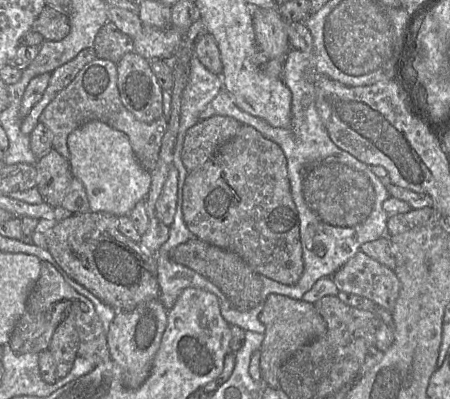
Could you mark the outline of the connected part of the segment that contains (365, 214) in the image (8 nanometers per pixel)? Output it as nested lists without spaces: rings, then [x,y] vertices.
[[[315,43],[311,52],[302,52],[291,48],[285,55],[281,79],[292,93],[291,122],[288,127],[274,127],[265,120],[243,111],[224,88],[200,114],[200,119],[215,115],[233,117],[242,125],[254,127],[264,137],[277,143],[283,150],[287,160],[291,194],[300,220],[300,237],[304,260],[302,276],[295,284],[286,285],[261,275],[262,291],[258,303],[250,308],[237,309],[232,307],[226,295],[204,276],[174,262],[170,258],[171,251],[192,238],[193,234],[186,226],[183,218],[182,199],[185,180],[180,187],[181,172],[173,156],[172,165],[177,168],[179,173],[176,212],[170,225],[168,239],[156,253],[160,300],[167,310],[174,306],[184,289],[189,287],[200,288],[213,293],[218,298],[221,314],[228,324],[239,326],[245,331],[265,334],[265,326],[259,320],[259,314],[268,295],[277,293],[300,300],[317,280],[331,277],[361,250],[364,243],[389,236],[387,231],[389,215],[383,209],[383,202],[390,197],[386,182],[376,176],[367,164],[359,161],[350,153],[338,149],[335,144],[332,145],[330,140],[325,141],[323,138],[323,136],[327,136],[327,133],[316,108],[313,81],[318,77],[317,66],[315,61],[311,59],[314,49]]]

